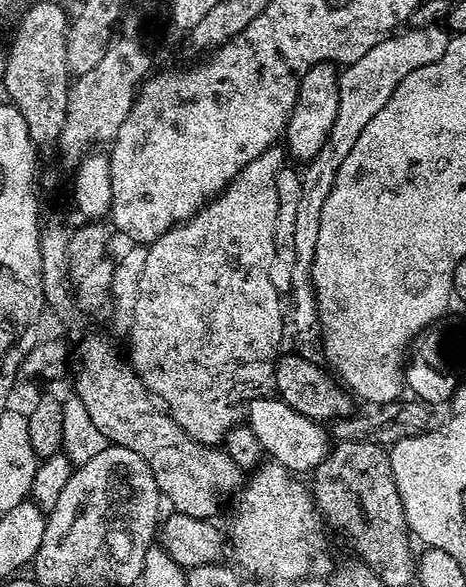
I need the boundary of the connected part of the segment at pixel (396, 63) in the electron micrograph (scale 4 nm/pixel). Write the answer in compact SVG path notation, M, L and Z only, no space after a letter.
M432 25L423 29L403 29L387 36L385 41L373 45L365 57L346 64L339 71L339 100L337 101L337 121L333 121L333 129L329 129L329 137L317 153L306 164L307 172L302 172L303 196L297 205L297 221L293 224L293 241L295 242L295 264L293 265L293 281L289 298L295 306L289 319L295 322L294 350L304 355L309 361L319 363L324 358L321 338L321 303L315 300L315 287L311 284L311 271L315 262L317 249L317 233L321 229L321 209L325 205L325 197L333 189L337 181L337 169L341 169L341 161L353 149L357 137L361 137L361 129L377 117L377 112L385 107L385 101L393 97L397 85L413 73L413 69L421 69L421 65L429 65L445 53L448 32L442 26Z

